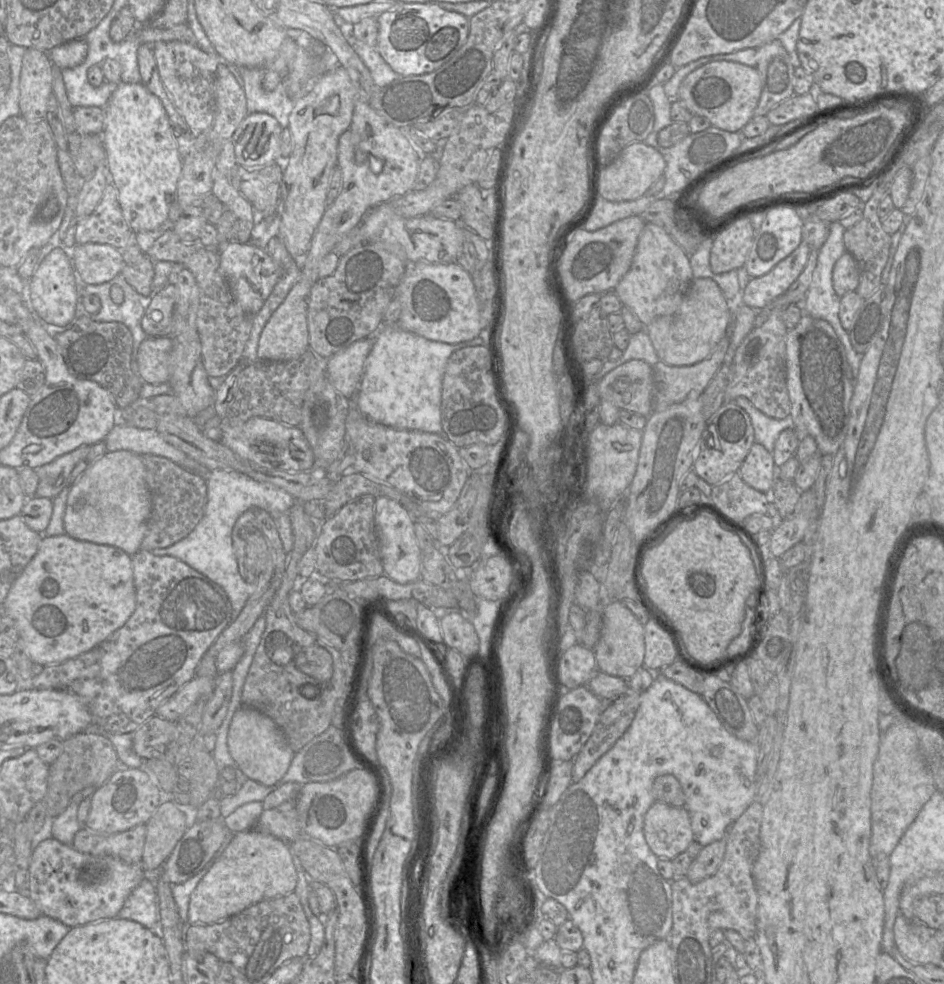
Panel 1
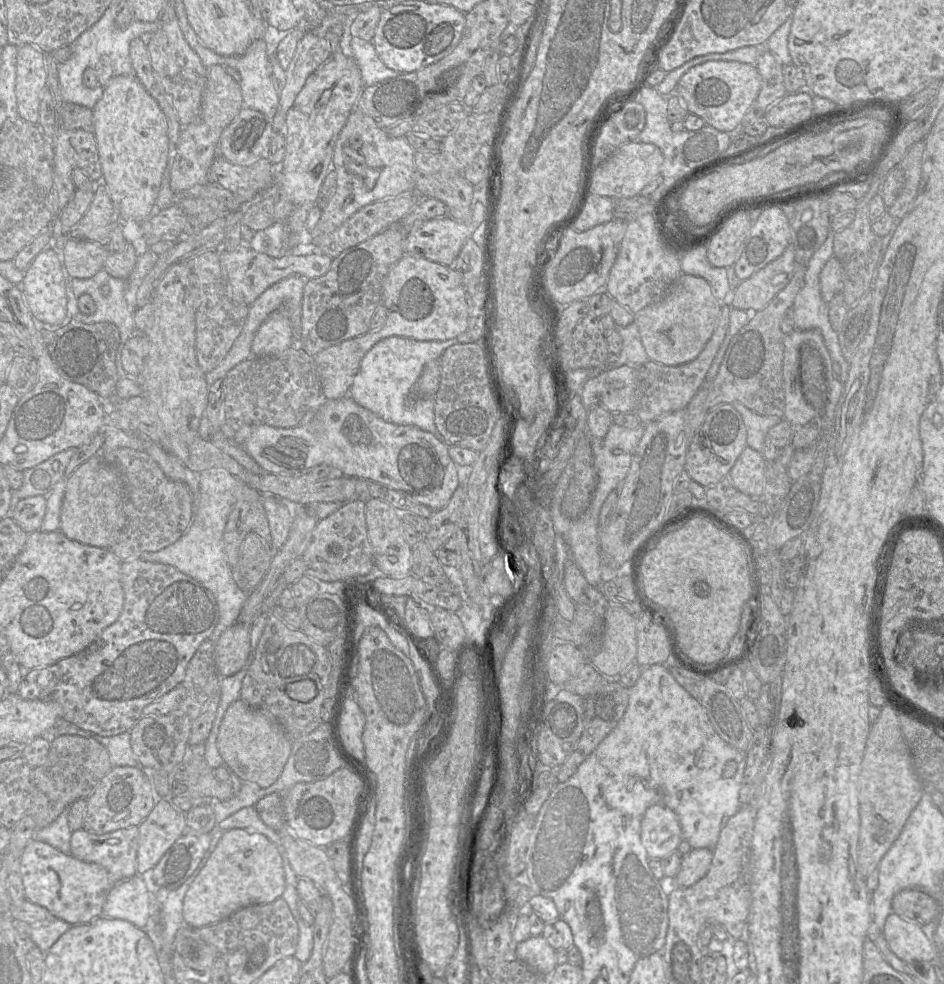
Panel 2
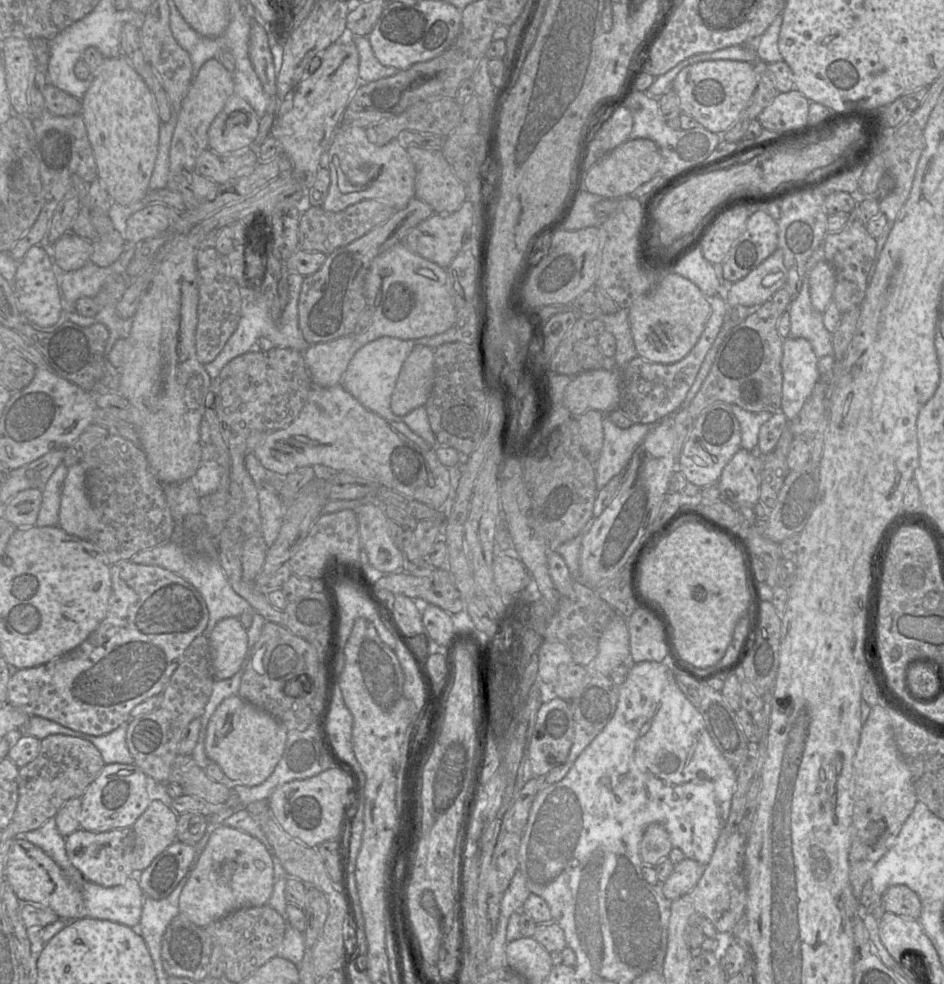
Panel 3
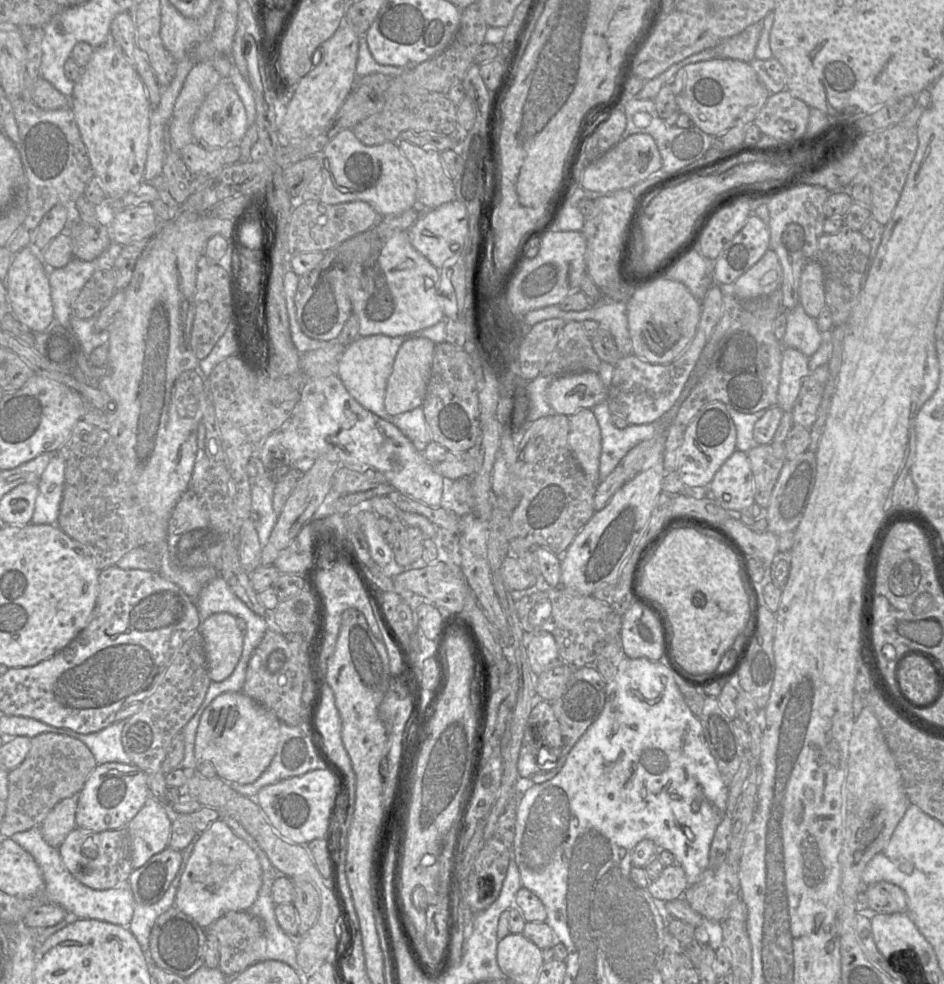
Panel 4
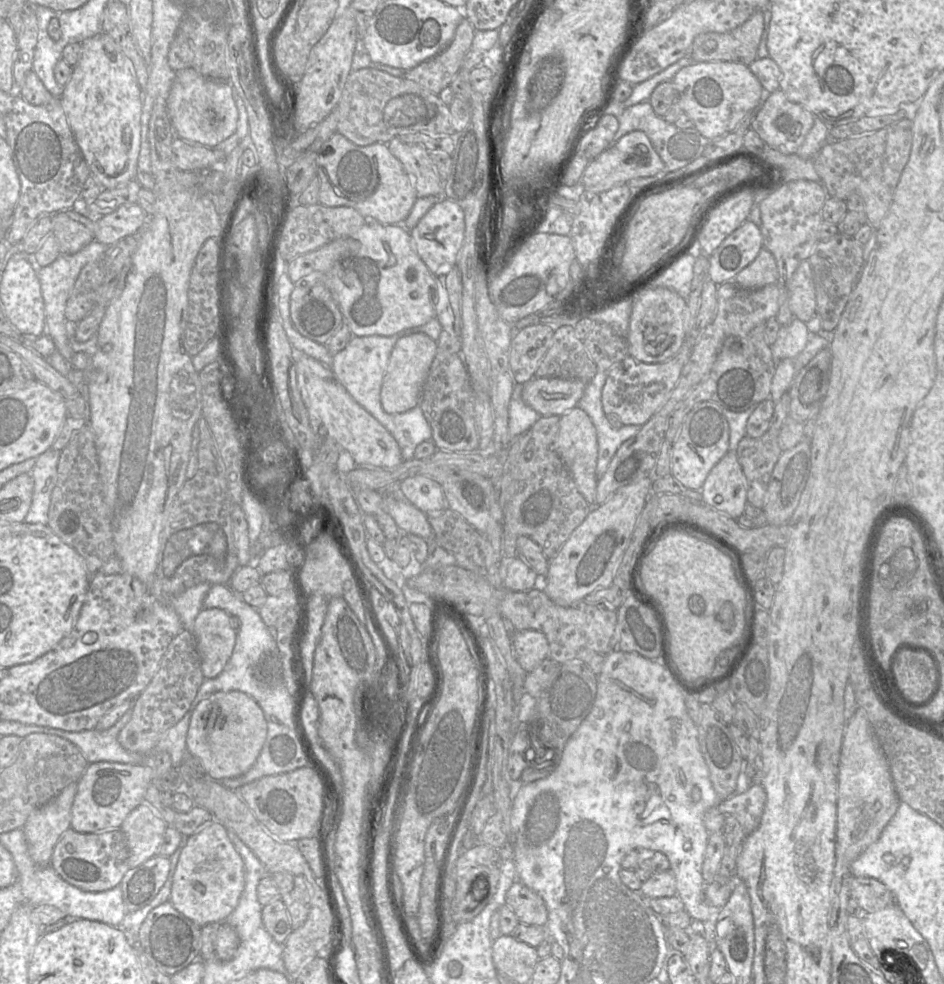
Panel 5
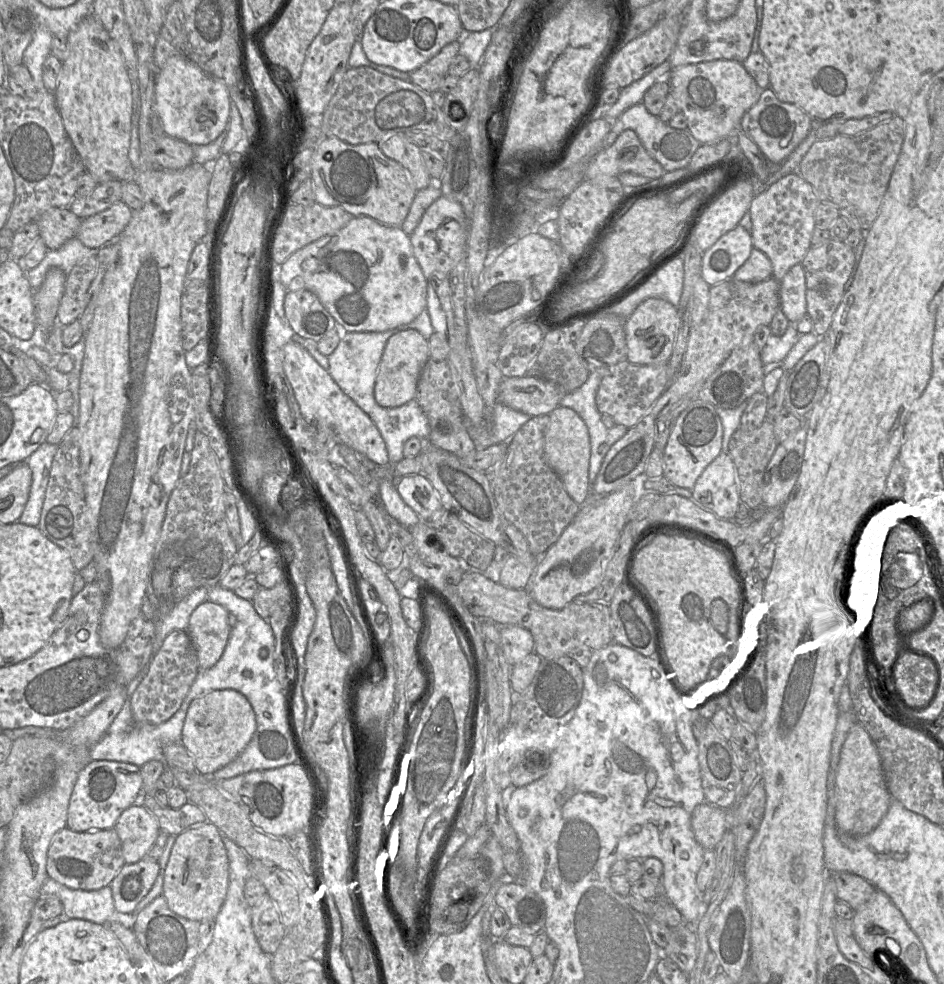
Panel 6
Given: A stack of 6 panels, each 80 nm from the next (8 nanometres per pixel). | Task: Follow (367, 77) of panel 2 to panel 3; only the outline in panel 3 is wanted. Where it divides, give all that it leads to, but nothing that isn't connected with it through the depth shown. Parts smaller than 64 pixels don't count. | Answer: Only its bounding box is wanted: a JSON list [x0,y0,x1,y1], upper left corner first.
[353,36,399,83]

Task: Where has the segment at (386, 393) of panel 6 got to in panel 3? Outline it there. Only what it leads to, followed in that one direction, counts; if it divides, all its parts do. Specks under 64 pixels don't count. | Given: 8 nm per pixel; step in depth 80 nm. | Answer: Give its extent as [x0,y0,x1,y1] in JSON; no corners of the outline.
[391,345,434,416]

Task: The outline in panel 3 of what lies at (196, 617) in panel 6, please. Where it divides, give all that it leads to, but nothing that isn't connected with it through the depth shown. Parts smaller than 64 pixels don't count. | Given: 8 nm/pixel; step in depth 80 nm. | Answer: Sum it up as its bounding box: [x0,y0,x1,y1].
[209,618,248,680]

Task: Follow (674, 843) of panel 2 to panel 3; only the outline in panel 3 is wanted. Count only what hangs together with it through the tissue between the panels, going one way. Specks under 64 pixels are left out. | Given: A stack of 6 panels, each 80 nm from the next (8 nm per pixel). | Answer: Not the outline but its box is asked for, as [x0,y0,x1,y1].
[640,823,673,865]

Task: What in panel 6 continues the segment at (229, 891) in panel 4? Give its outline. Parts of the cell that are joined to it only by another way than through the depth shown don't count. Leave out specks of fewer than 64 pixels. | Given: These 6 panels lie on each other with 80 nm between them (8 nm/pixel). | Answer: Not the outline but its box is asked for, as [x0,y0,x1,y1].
[162,822,229,921]

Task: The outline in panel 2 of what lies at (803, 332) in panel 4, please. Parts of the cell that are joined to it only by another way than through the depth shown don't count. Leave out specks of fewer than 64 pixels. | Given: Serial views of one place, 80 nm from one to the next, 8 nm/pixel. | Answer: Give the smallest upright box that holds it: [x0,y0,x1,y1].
[792,230,849,382]

